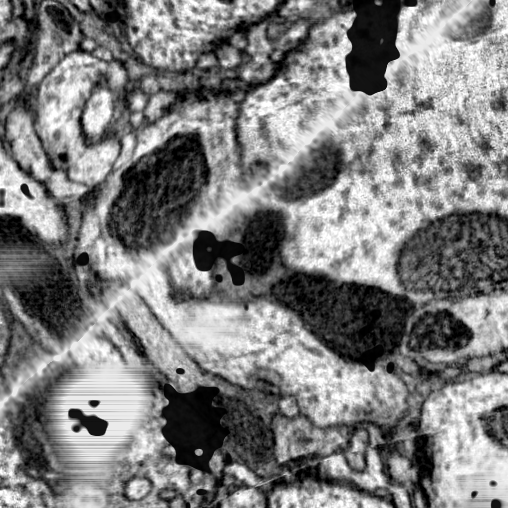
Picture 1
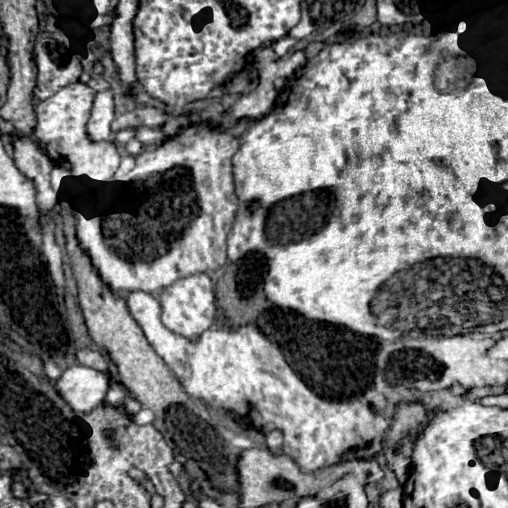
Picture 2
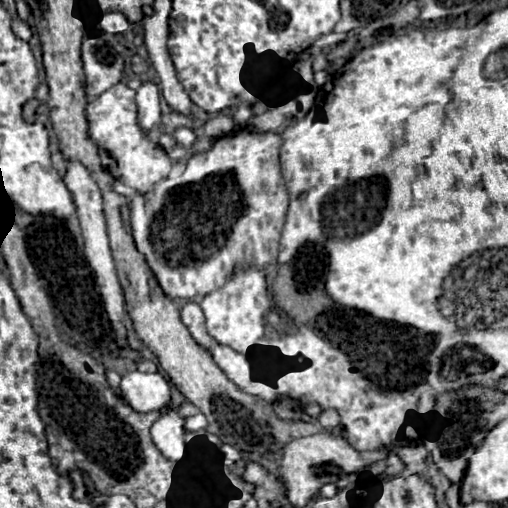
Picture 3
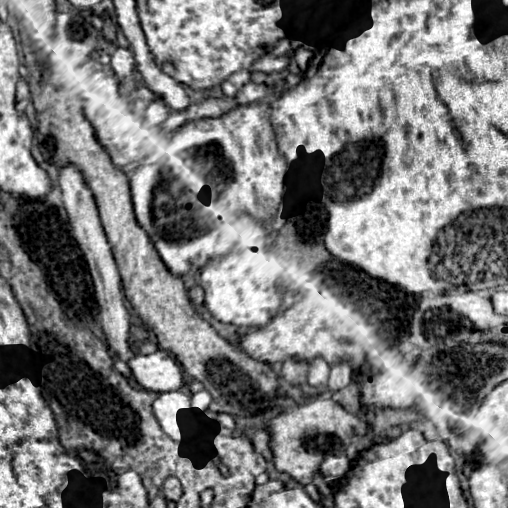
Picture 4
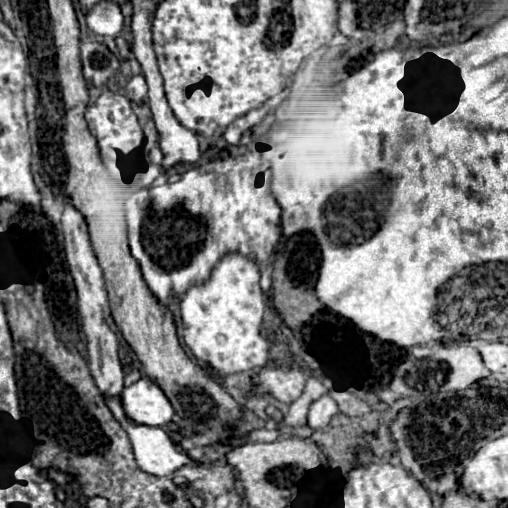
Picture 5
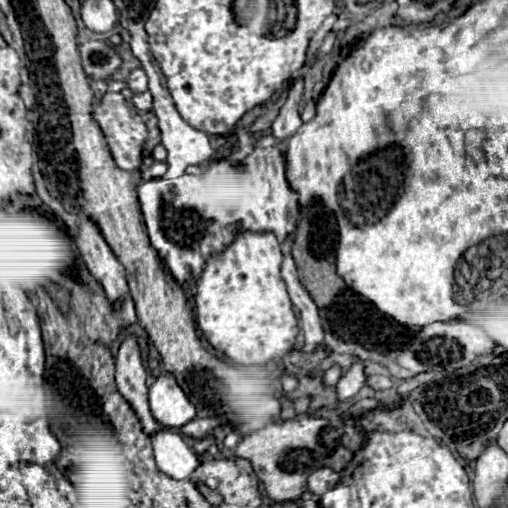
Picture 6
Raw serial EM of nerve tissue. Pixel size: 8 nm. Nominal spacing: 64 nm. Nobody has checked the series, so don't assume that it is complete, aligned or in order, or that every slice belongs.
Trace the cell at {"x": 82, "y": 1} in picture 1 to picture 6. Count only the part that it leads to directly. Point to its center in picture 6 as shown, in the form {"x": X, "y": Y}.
{"x": 98, "y": 11}

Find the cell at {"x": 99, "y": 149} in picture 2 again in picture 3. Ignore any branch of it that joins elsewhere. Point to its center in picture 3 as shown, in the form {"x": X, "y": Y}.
{"x": 127, "y": 151}

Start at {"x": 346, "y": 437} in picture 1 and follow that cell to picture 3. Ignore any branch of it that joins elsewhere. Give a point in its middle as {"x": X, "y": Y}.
{"x": 306, "y": 464}

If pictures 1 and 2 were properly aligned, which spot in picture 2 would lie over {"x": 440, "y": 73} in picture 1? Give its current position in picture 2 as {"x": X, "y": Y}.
{"x": 425, "y": 125}

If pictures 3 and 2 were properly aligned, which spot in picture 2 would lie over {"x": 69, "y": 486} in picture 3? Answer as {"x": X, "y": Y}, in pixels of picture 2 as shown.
{"x": 11, "y": 484}

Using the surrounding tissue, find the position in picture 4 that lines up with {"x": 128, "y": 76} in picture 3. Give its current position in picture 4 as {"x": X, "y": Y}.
{"x": 100, "y": 51}

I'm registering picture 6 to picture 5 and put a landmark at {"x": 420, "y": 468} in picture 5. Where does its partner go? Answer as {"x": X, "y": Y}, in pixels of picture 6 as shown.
{"x": 448, "y": 438}

